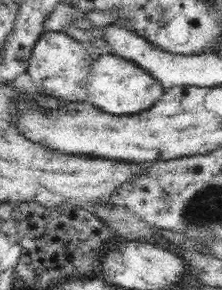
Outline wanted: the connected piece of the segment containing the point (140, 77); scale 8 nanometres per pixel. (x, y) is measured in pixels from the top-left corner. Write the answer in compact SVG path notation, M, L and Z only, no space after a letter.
M96 52L88 77L88 99L108 113L140 113L165 93L166 88L142 67L110 52Z

